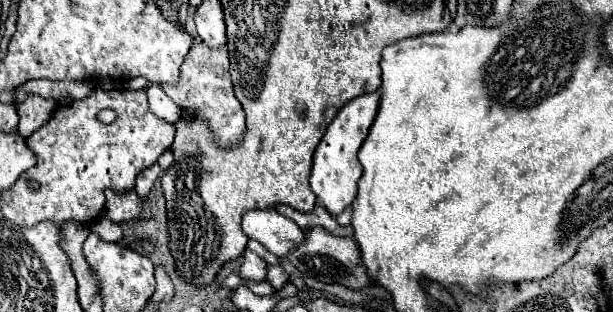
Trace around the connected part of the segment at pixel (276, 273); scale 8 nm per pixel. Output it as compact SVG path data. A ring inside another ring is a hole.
M269 265L267 281L269 281L275 289L281 289L281 287L289 281L289 275L285 273L285 269L283 269L283 267L273 267L273 265Z

